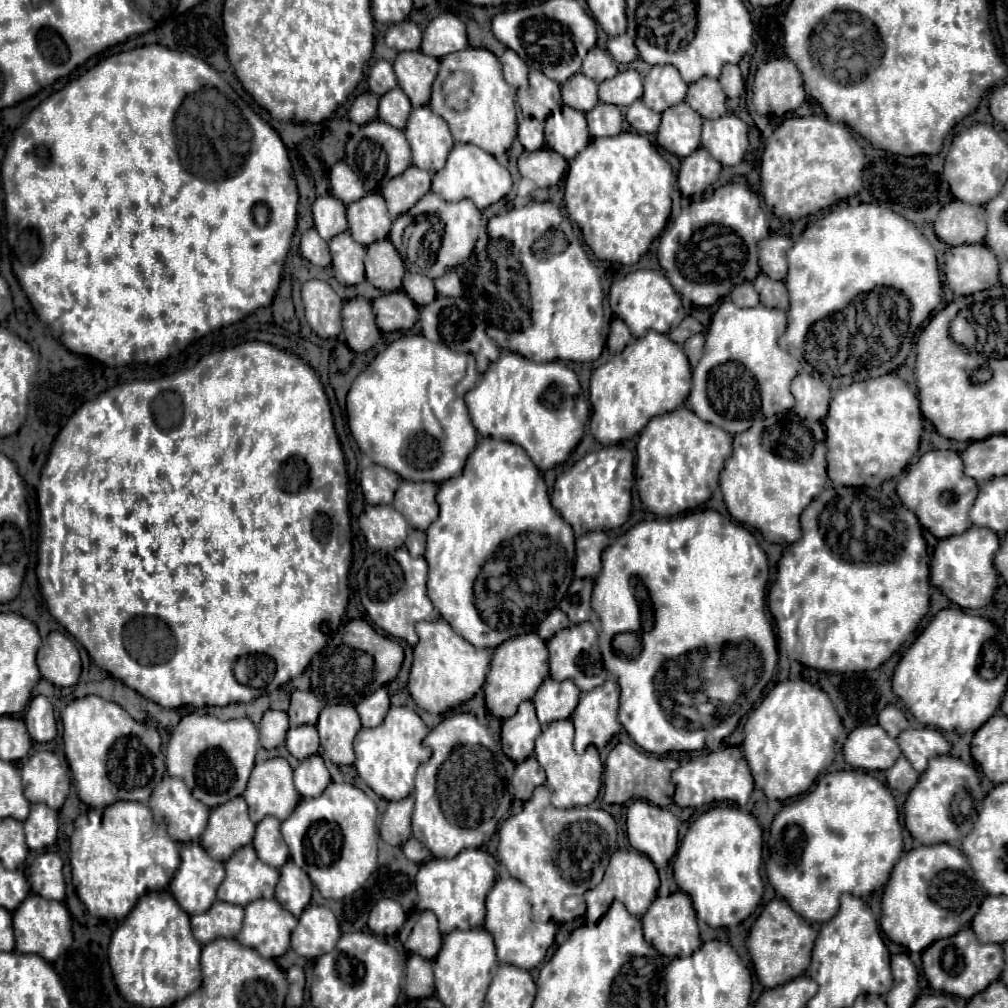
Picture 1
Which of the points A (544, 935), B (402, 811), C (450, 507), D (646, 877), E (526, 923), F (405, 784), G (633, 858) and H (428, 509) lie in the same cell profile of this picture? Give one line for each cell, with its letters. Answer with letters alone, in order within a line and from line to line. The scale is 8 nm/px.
A E
B
C
D G
F
H

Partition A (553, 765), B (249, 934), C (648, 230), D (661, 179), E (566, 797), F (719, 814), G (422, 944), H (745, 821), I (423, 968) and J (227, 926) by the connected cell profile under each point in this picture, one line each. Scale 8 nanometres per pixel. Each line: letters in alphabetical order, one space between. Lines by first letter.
A E
B
C D
F H
G
I
J

